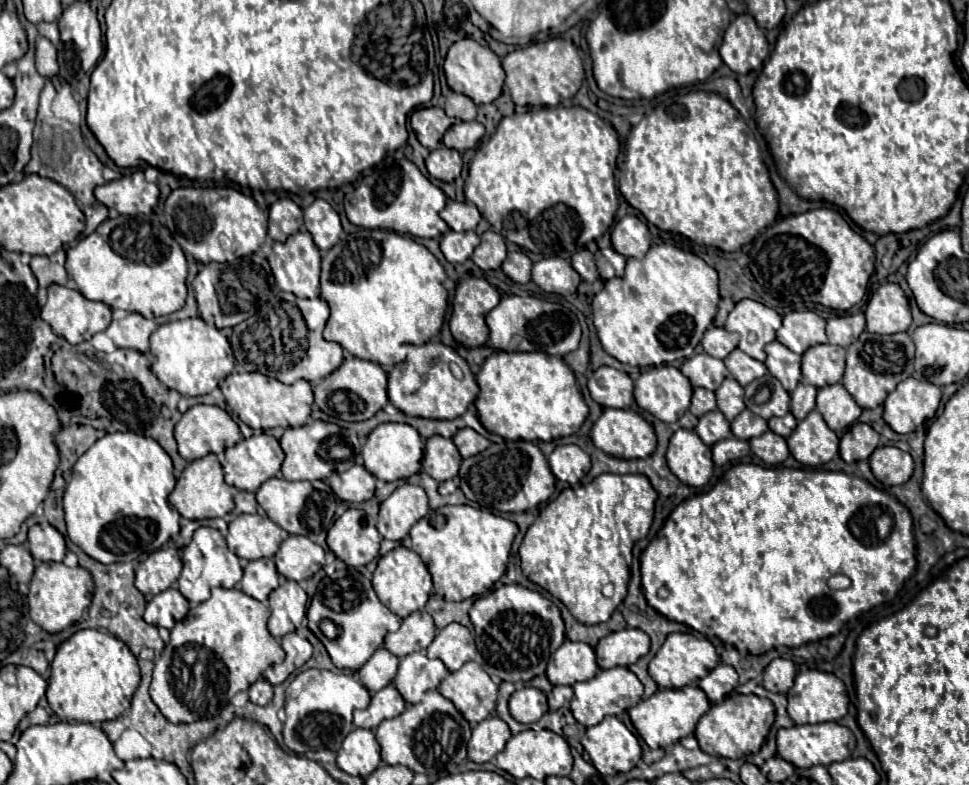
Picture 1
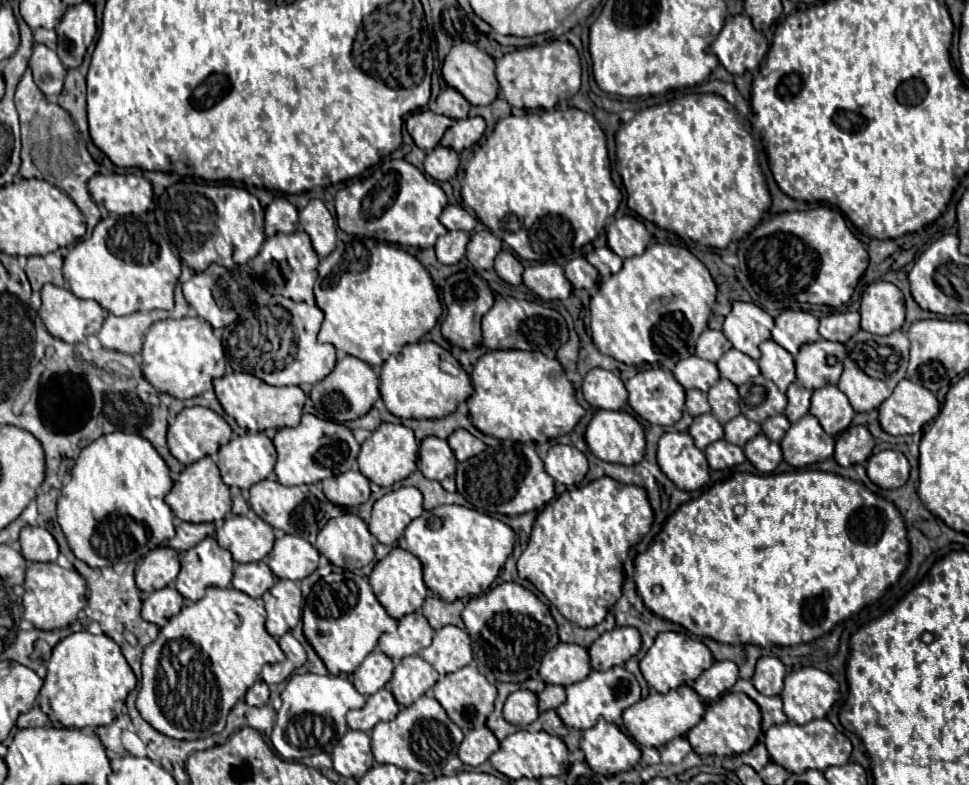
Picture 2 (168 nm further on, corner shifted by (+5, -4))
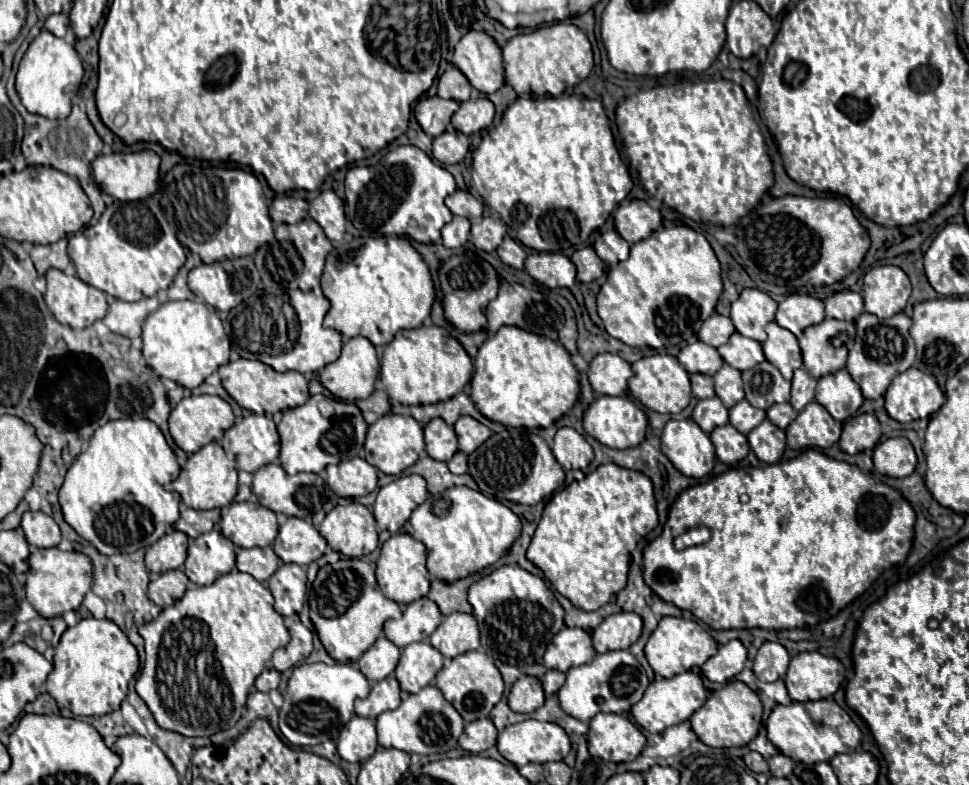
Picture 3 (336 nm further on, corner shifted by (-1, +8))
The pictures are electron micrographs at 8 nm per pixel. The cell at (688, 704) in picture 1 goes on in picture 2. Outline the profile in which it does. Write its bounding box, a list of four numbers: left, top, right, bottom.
[623,686,705,746]

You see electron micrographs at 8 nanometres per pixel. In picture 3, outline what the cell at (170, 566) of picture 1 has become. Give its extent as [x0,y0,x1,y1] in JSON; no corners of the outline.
[145,530,187,572]

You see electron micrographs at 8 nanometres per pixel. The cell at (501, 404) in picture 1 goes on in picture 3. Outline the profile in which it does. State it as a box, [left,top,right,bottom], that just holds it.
[473,326,579,428]

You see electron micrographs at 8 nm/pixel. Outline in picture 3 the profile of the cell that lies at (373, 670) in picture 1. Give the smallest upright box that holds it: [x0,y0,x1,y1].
[359,636,399,680]

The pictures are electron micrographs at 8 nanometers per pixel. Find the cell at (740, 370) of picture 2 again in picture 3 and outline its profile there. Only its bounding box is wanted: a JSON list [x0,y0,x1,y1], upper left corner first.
[717,332,765,372]

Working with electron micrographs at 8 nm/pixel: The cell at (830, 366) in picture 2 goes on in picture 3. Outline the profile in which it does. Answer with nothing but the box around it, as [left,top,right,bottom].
[799,318,855,376]

